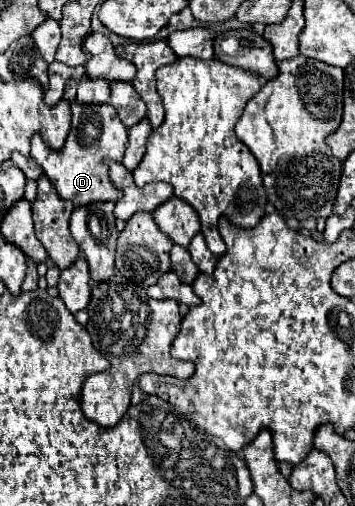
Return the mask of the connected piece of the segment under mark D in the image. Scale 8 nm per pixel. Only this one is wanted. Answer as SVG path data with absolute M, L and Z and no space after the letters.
M71 103L73 125L67 137L67 143L61 151L53 151L41 143L41 137L35 135L31 139L31 159L41 165L43 173L49 177L51 185L57 189L59 197L71 201L75 207L97 203L97 201L117 201L121 191L117 191L109 183L109 161L121 163L125 145L127 145L127 129L119 123L117 113L109 105L101 107L77 107Z

